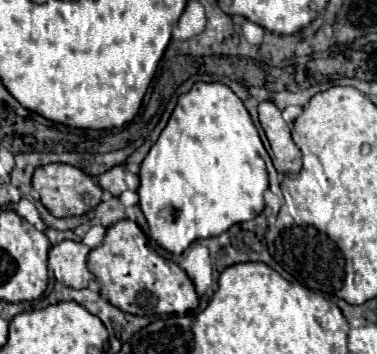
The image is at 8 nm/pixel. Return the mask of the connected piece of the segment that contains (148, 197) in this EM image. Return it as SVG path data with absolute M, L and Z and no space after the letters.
M196 82L190 92L178 98L178 104L166 128L162 130L160 138L150 148L148 156L140 166L138 196L152 238L164 250L172 254L182 254L188 248L188 244L196 238L218 236L234 224L256 218L264 208L264 192L268 188L268 171L262 157L266 152L242 100L226 84Z

